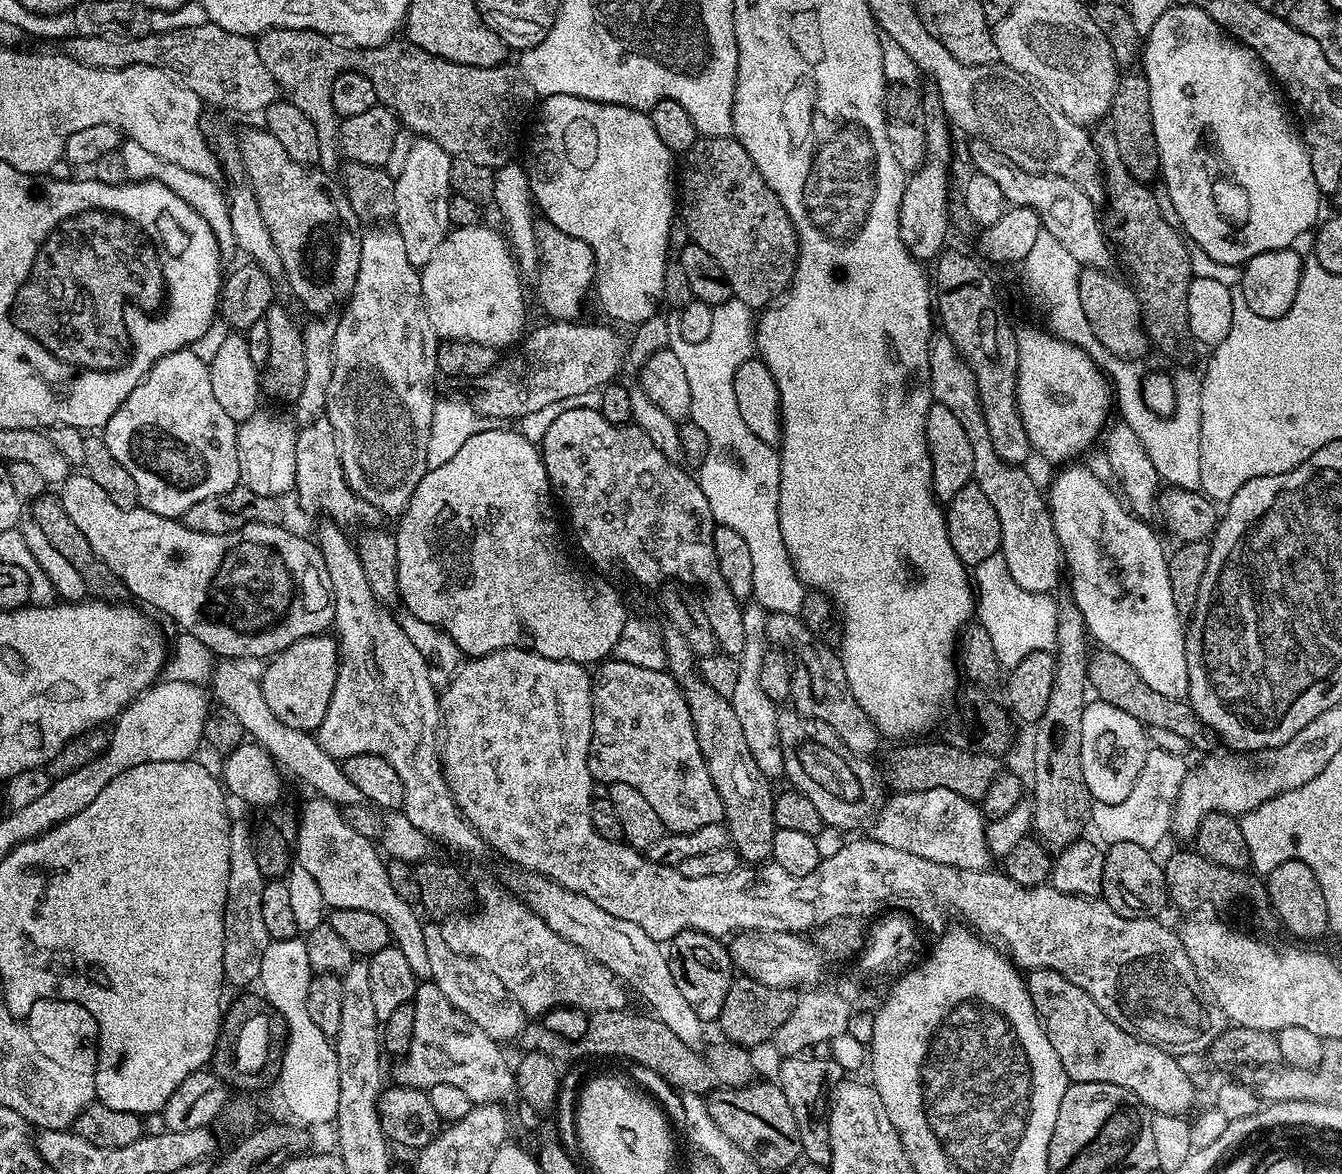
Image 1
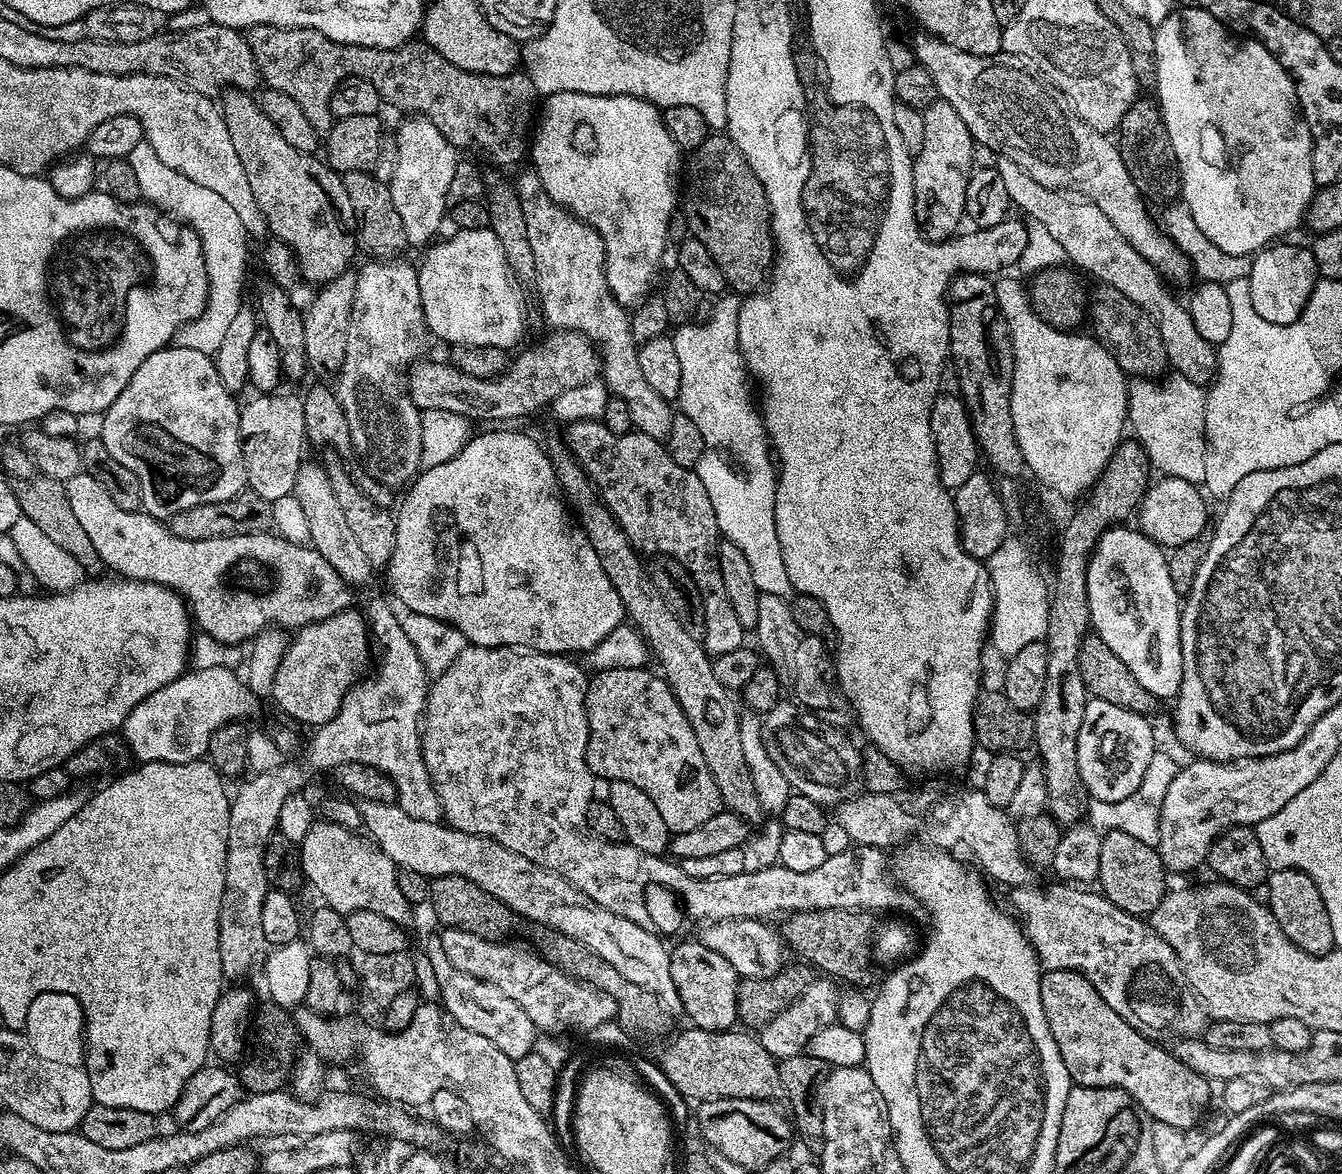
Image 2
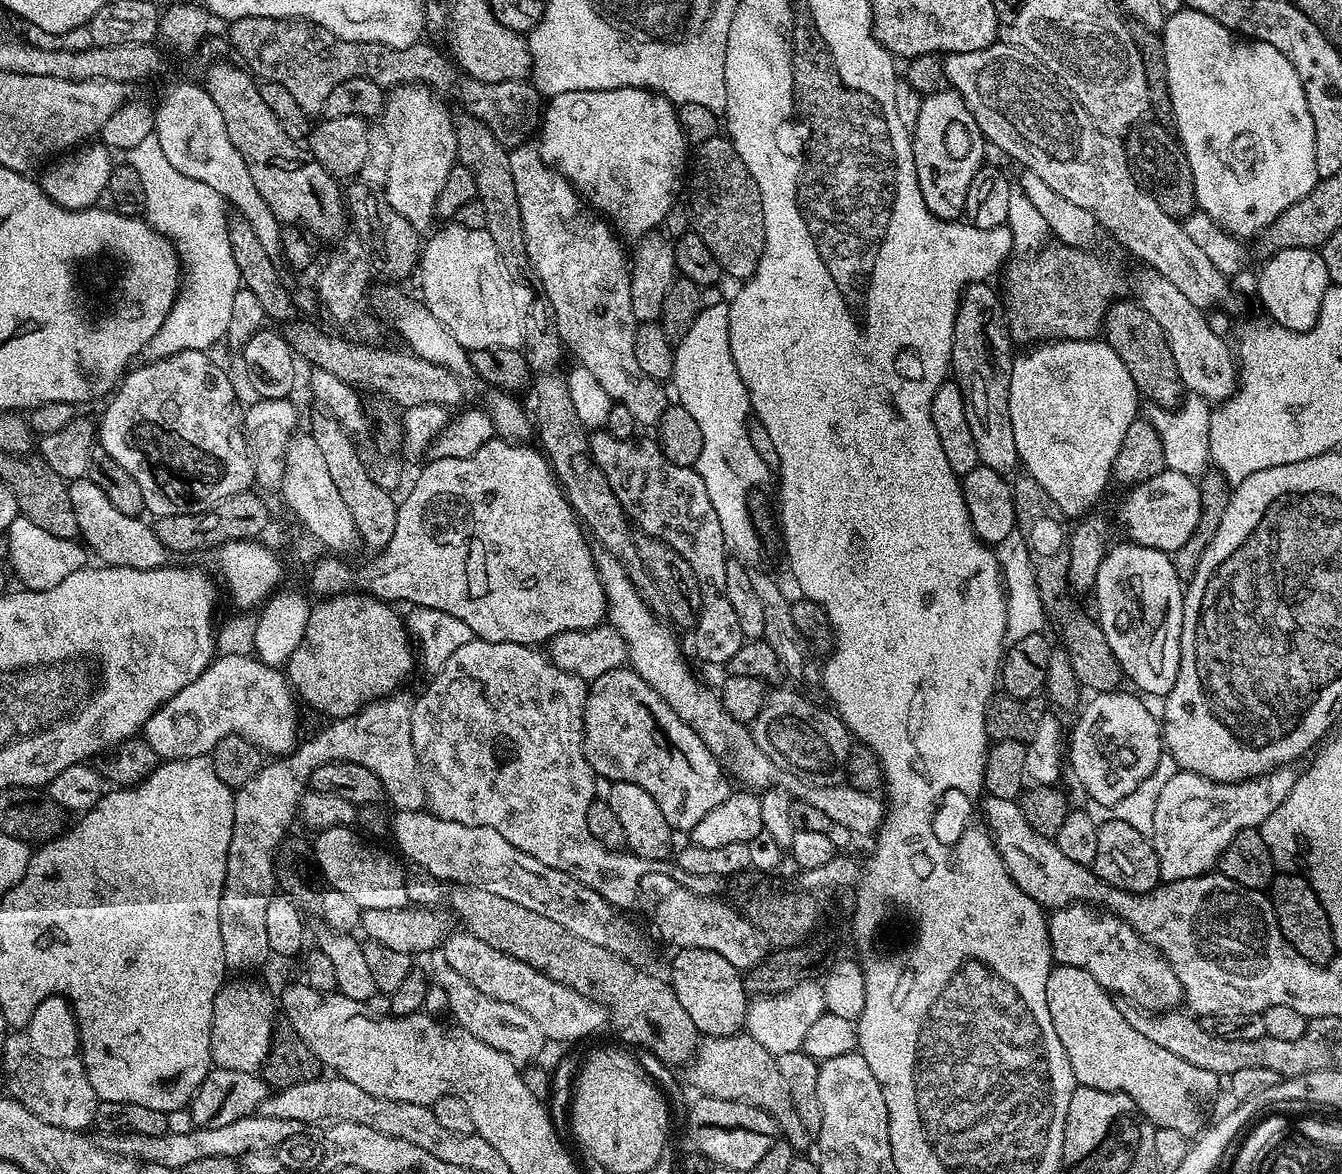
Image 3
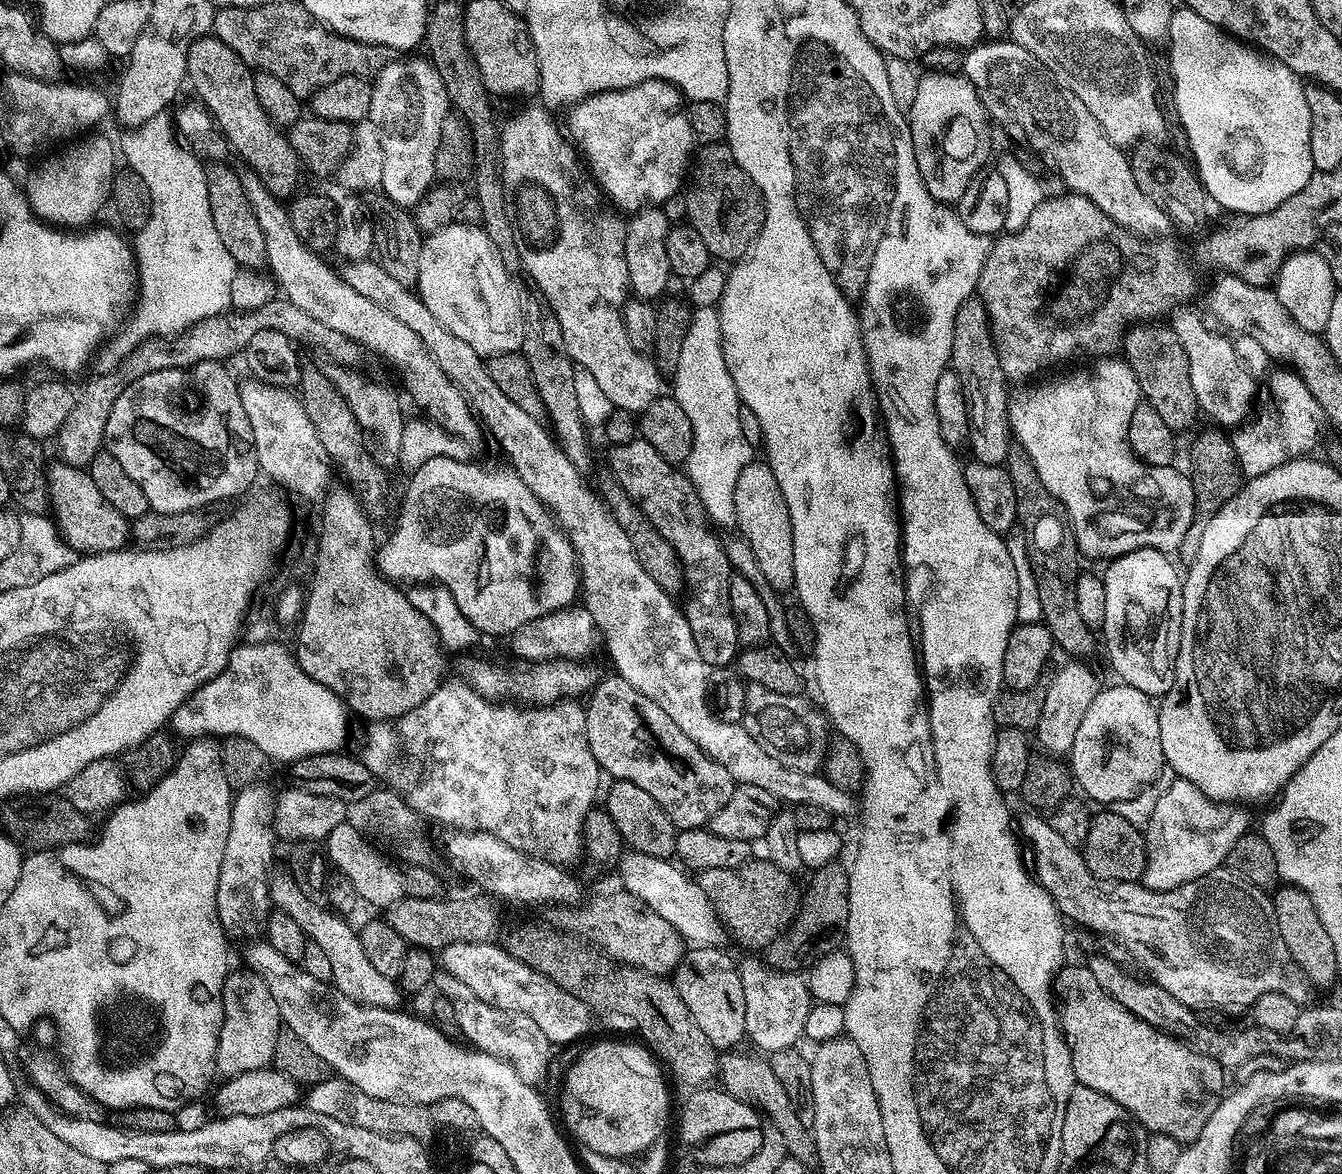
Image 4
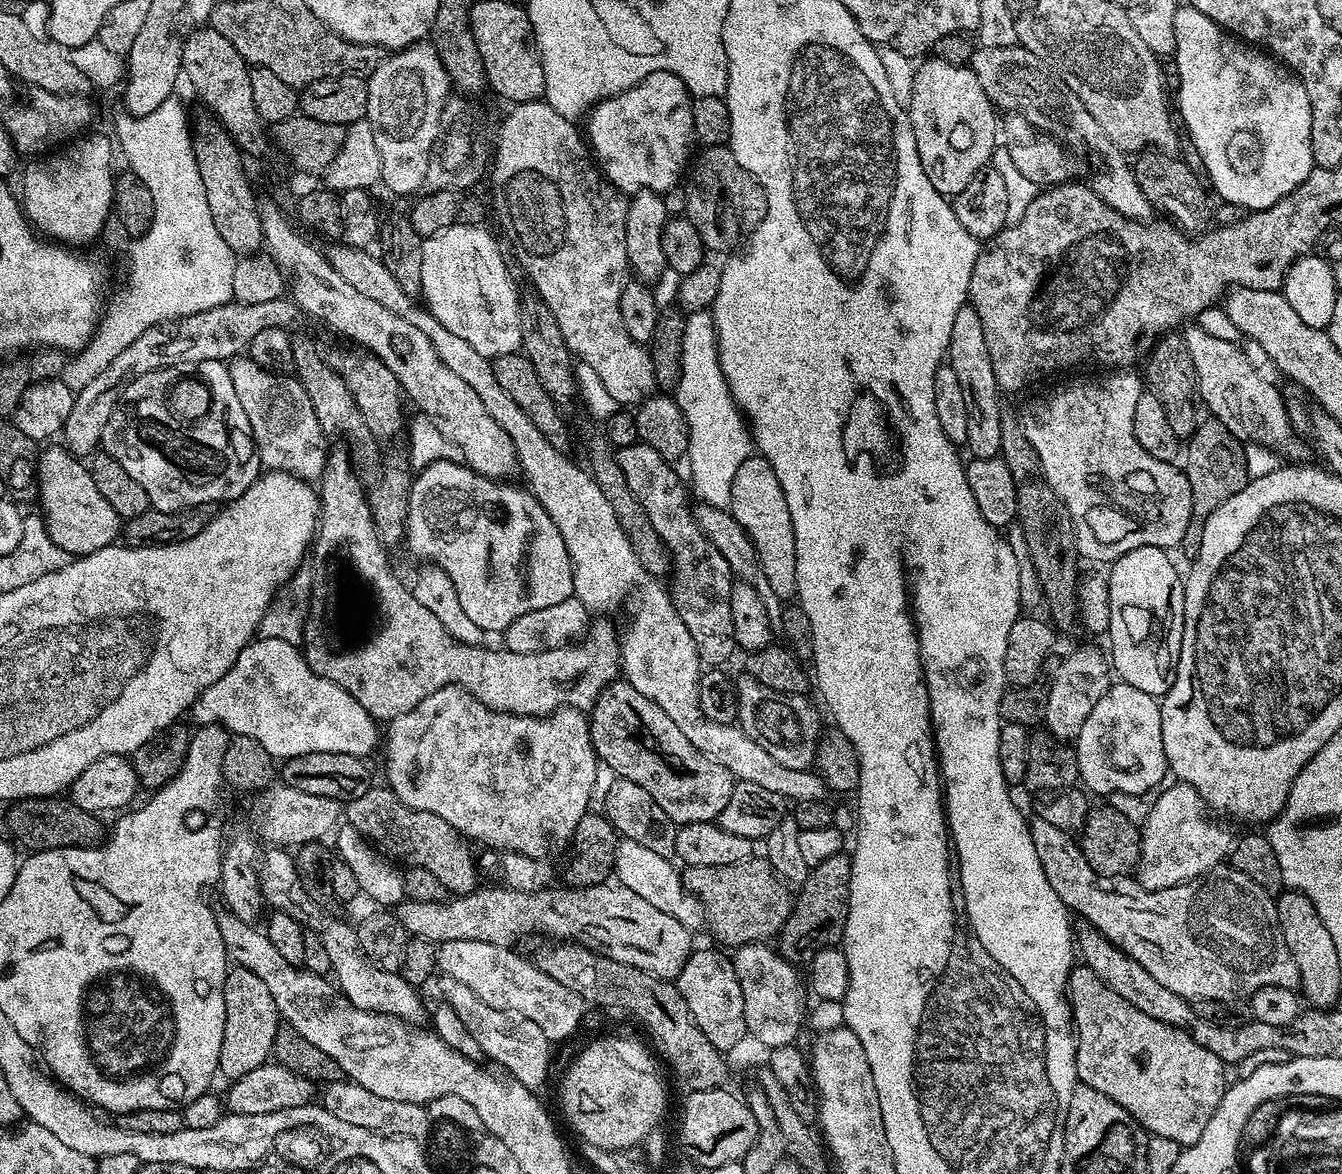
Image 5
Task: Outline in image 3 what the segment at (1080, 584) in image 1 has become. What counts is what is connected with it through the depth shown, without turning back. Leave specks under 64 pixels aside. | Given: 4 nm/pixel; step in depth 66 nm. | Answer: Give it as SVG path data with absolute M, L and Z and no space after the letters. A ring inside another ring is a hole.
M1113 543L1105 551L1102 566L1098 566L1095 615L1114 658L1118 658L1121 673L1127 679L1129 676L1141 693L1163 698L1174 686L1180 665L1185 589L1169 553L1123 543Z

